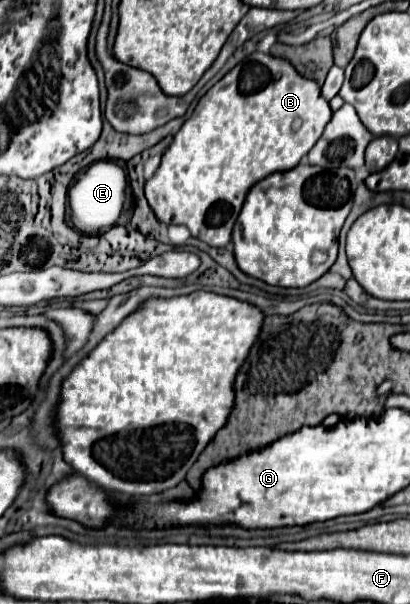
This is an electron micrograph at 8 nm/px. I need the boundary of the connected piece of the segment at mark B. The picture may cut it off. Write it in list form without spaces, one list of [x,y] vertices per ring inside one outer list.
[[[253,52],[223,76],[197,104],[191,118],[175,134],[161,158],[161,166],[145,184],[145,196],[155,216],[165,224],[185,224],[191,236],[209,246],[227,246],[233,224],[241,212],[249,188],[273,172],[291,170],[315,146],[331,120],[331,106],[321,96],[315,80],[303,78],[291,62],[271,54]]]

